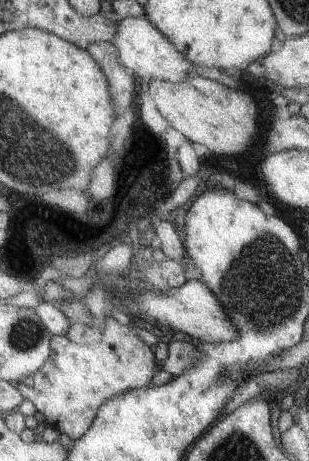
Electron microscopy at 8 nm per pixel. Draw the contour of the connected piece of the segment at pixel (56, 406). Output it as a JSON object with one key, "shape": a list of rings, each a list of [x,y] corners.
{"shape":[[[109,318],[101,328],[77,322],[67,336],[53,338],[51,358],[31,376],[33,388],[17,386],[47,418],[49,430],[63,432],[75,442],[91,428],[99,408],[107,400],[119,398],[131,390],[149,388],[151,376],[155,374],[155,356],[151,346],[145,346],[135,336],[135,326],[135,322],[121,326],[115,318]]]}

